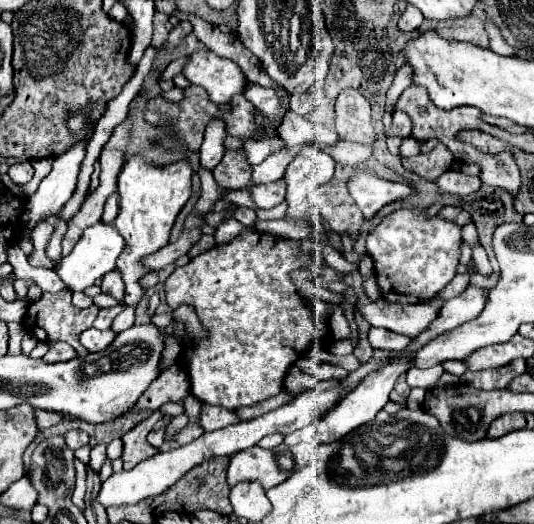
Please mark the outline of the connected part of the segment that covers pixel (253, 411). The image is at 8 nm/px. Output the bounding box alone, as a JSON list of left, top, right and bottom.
[236,390,292,420]

